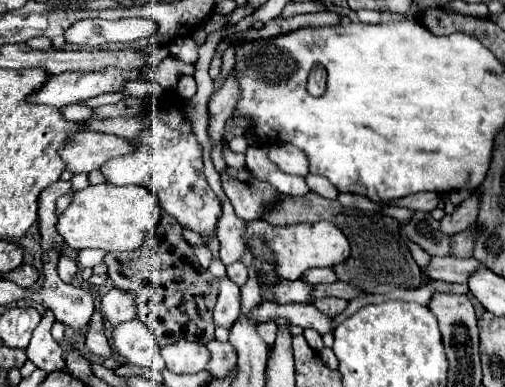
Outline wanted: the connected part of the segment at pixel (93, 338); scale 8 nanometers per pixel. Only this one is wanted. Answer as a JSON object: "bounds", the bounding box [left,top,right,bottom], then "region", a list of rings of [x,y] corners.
{"bounds":[85,311,129,365],"region":[[[95,311],[91,317],[91,324],[89,324],[85,332],[86,348],[93,354],[103,356],[105,358],[113,358],[121,365],[129,365],[121,355],[113,351],[104,334],[102,315]]]}

